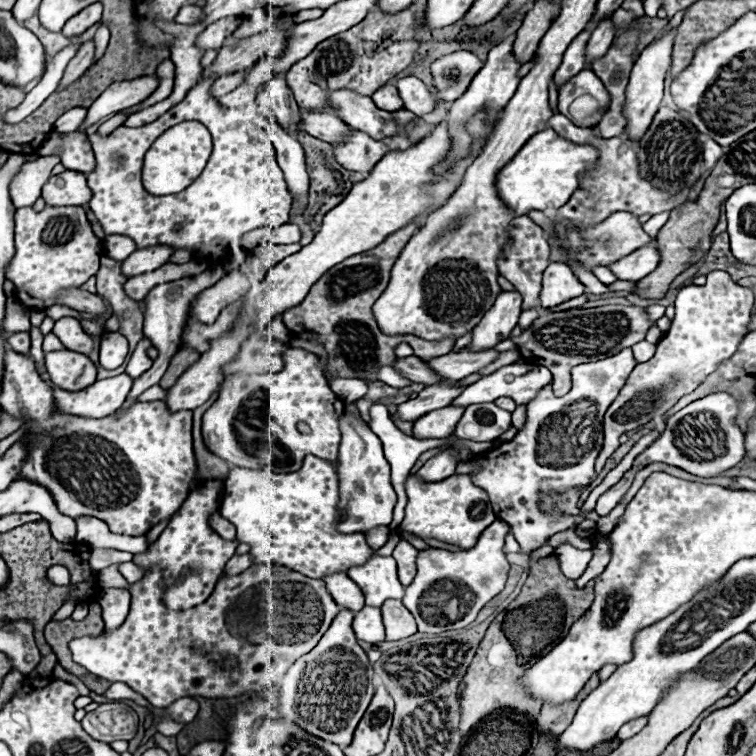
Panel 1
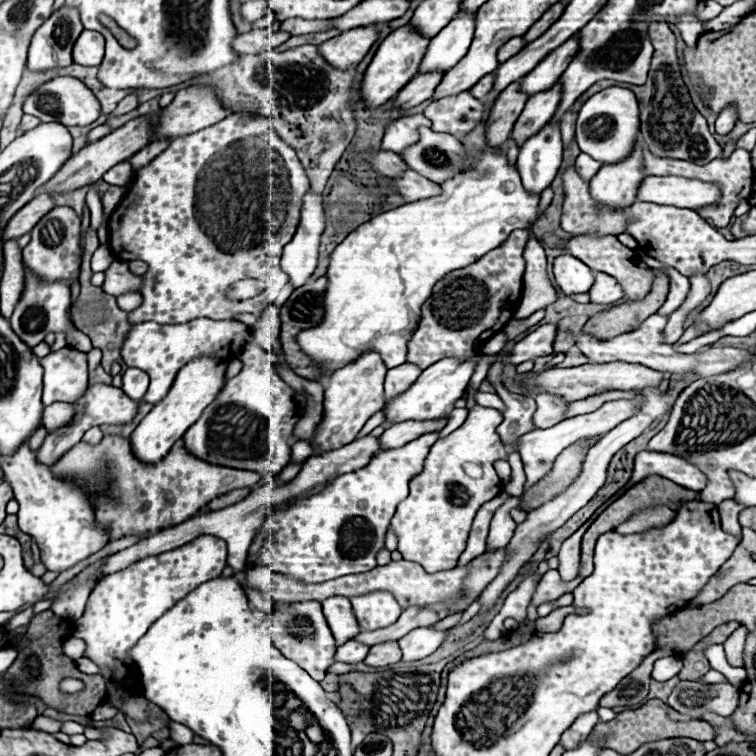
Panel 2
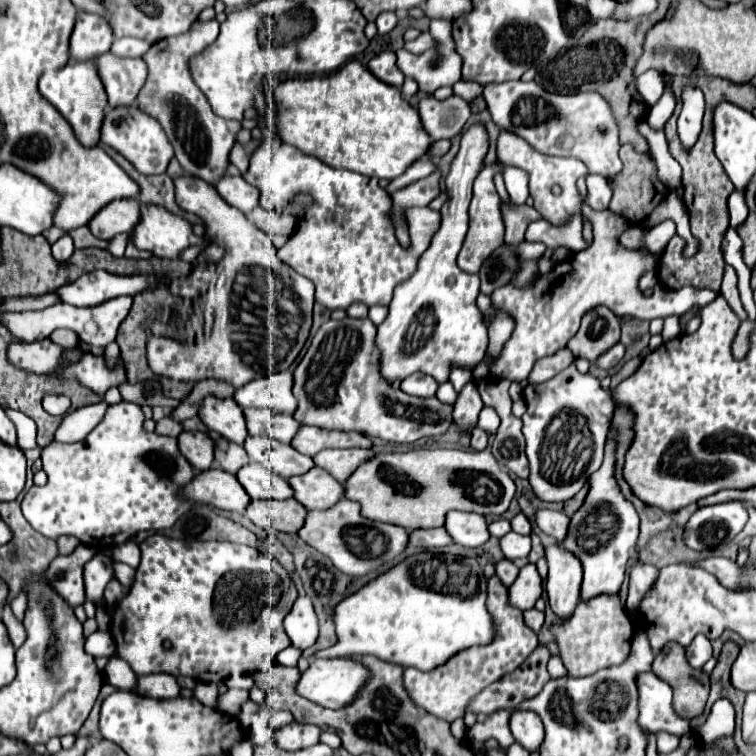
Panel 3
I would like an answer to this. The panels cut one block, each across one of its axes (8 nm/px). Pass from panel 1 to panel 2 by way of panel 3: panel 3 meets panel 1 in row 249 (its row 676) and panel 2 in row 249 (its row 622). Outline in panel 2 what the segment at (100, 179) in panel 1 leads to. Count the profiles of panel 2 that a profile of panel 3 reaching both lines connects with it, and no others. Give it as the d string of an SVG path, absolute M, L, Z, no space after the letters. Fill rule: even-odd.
M236 112L214 126L174 138L162 154L134 174L130 190L108 220L112 254L118 260L148 262L140 290L144 304L128 314L130 324L146 320L182 324L204 316L212 320L234 320L242 312L260 316L288 282L288 276L280 268L280 256L298 226L306 190L308 176L294 148L278 138L270 120L260 114ZM244 278L264 280L266 290L248 300L230 300L226 296L228 288Z

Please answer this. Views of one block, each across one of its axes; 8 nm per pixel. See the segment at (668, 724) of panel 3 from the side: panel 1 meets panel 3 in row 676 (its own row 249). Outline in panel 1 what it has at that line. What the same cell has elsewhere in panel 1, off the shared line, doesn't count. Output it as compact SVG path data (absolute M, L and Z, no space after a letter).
M656 240L648 242L646 246L638 248L634 254L628 254L626 258L610 264L610 270L618 276L618 280L642 280L646 274L650 274L660 262L660 254L656 248Z

